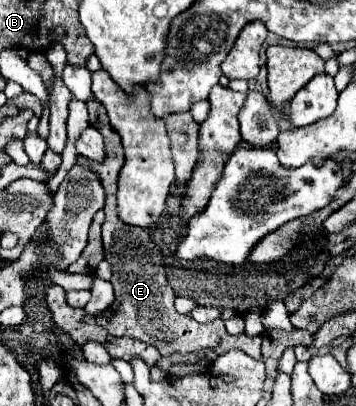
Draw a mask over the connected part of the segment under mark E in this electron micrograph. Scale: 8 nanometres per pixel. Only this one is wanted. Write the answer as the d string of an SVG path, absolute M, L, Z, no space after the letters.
M91 99L87 103L89 107L89 123L104 136L105 149L107 149L107 157L105 163L95 163L91 159L85 157L77 157L75 163L89 167L91 171L95 171L103 183L105 189L105 223L103 223L103 247L105 247L105 259L113 265L113 287L115 287L115 301L113 305L97 315L97 323L109 331L109 335L115 337L129 337L129 339L139 339L147 345L153 345L159 349L161 355L173 355L173 353L191 353L191 351L203 351L203 349L211 349L217 355L223 355L231 349L241 349L243 353L251 355L253 359L262 360L261 352L261 335L247 337L245 333L233 337L225 331L225 325L221 319L201 325L197 321L193 321L191 317L185 317L181 313L175 311L173 301L175 301L175 293L171 291L167 277L165 277L165 265L163 265L163 255L159 253L157 247L153 247L153 241L149 239L149 235L145 233L145 229L141 227L131 227L125 225L119 215L117 215L117 199L115 199L115 191L117 191L117 179L119 179L119 171L125 163L123 157L123 145L121 145L121 137L119 133L111 127L109 119L107 119L107 111L105 107Z

